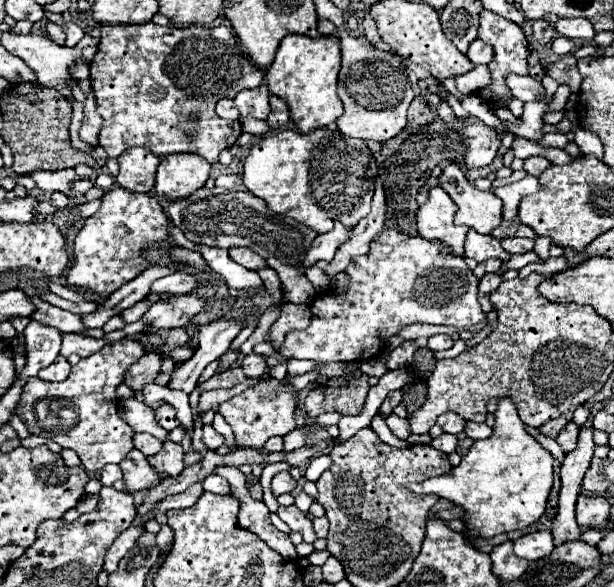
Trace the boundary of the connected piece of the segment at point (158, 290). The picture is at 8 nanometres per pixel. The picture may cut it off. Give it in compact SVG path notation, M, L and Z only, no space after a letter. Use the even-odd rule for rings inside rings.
M174 272L170 276L164 276L152 284L154 294L172 294L172 296L182 296L188 294L192 288L198 286L198 278L186 272Z

